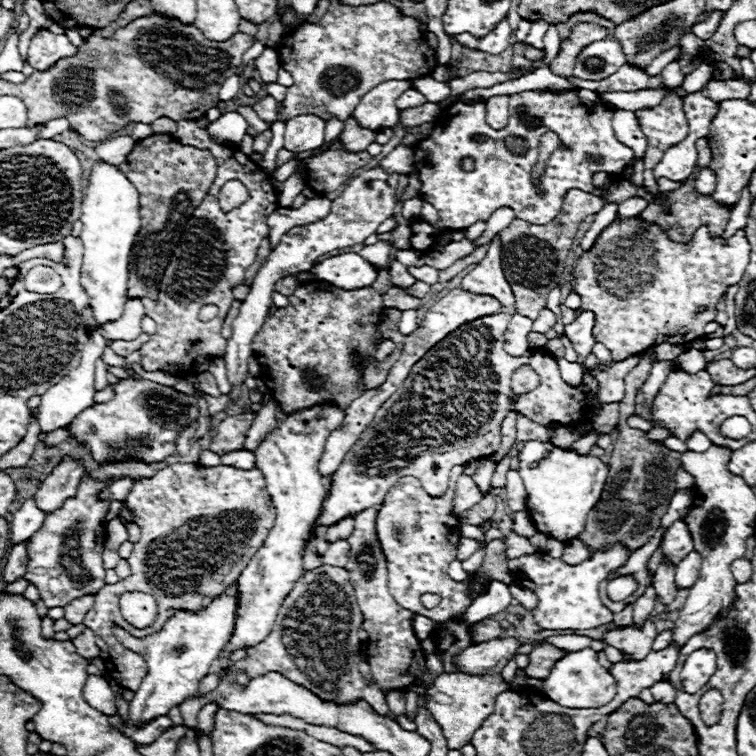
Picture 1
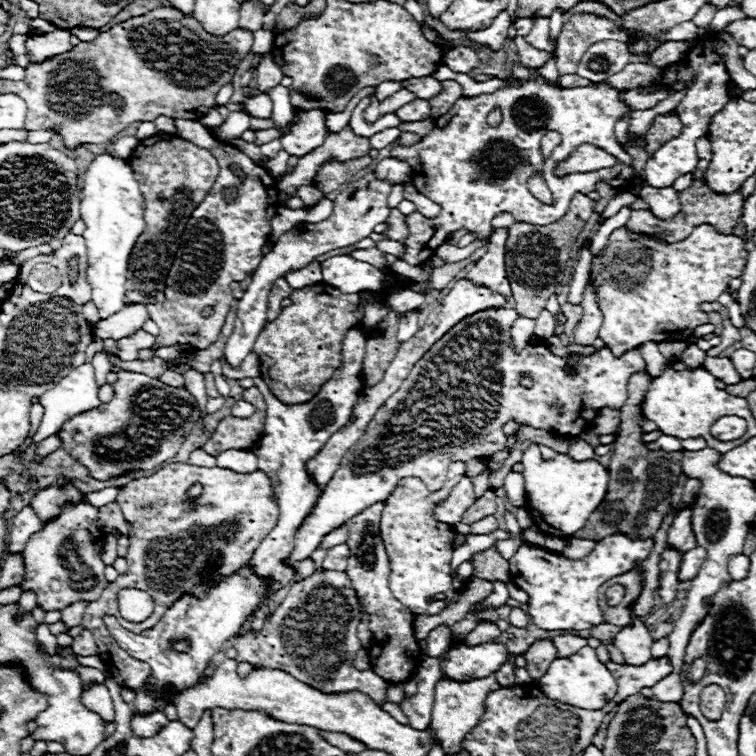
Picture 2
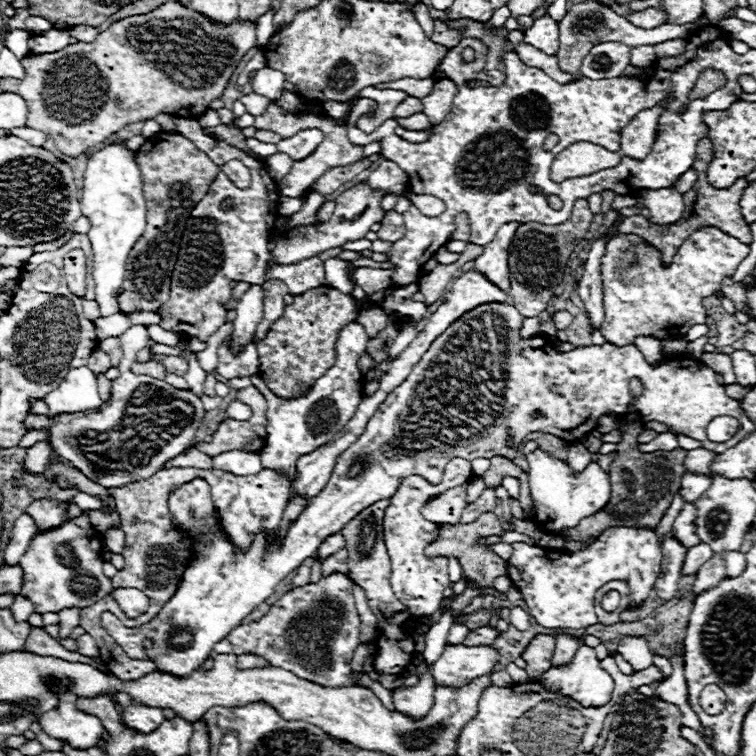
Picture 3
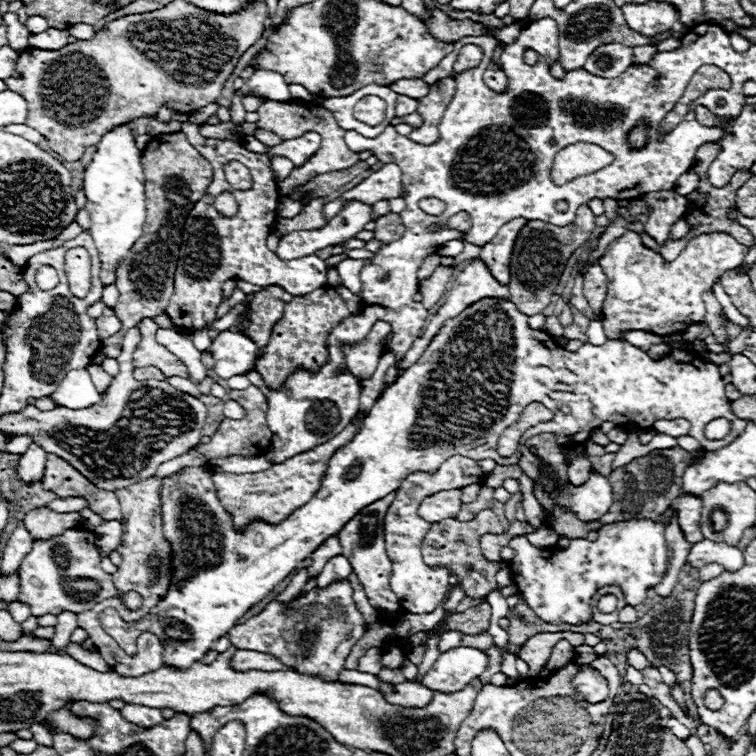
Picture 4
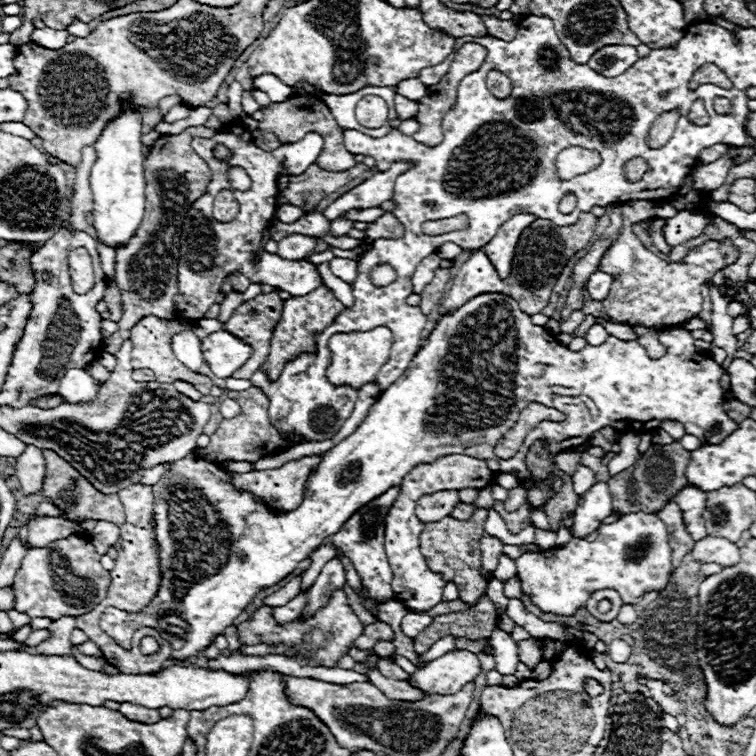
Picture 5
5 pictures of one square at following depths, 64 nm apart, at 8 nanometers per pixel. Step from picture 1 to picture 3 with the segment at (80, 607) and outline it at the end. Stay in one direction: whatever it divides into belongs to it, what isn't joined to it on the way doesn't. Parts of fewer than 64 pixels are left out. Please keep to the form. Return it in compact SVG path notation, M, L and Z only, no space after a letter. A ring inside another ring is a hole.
M64 608L58 612L60 616L60 636L58 638L68 638L70 632L80 624L80 608Z

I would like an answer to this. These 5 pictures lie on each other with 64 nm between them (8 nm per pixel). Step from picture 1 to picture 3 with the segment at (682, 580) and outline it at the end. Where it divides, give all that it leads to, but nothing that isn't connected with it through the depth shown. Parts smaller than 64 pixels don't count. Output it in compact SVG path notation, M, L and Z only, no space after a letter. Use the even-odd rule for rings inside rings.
M698 544L698 546L692 546L688 548L686 552L686 558L684 558L684 568L682 568L682 574L696 574L700 570L700 566L710 560L712 556L712 550L708 544Z

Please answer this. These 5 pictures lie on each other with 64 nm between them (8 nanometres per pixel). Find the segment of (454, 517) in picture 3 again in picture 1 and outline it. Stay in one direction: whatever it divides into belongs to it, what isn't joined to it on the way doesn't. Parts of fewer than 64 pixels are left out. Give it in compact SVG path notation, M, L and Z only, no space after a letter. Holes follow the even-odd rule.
M462 474L460 480L458 480L458 486L456 486L456 496L454 496L454 508L456 508L456 514L460 516L464 510L476 506L482 498L484 498L484 494L478 490L476 482L472 480L472 476Z

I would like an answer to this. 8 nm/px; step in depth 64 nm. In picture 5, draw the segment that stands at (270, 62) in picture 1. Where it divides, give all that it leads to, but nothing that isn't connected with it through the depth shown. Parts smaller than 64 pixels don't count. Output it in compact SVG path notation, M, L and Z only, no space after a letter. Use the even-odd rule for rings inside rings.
M260 74L252 78L252 88L266 92L272 102L284 102L292 96L292 88L286 86L278 76L272 76L272 74Z

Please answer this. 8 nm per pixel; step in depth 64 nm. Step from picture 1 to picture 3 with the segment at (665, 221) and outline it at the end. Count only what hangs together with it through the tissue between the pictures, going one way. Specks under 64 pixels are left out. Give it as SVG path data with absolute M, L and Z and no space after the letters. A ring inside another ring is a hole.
M700 176L700 178L696 180L696 184L682 196L682 198L684 198L684 204L686 204L684 214L682 214L682 218L680 218L678 222L674 222L670 228L662 228L662 226L658 226L658 224L652 224L652 222L650 222L648 218L644 218L642 214L636 214L636 216L626 218L616 232L626 232L626 234L638 234L638 236L642 236L642 238L648 240L652 246L656 246L656 248L660 248L660 250L664 252L664 260L668 260L668 258L674 256L676 246L682 244L684 238L686 238L688 234L692 234L692 230L698 230L698 228L704 228L704 226L719 228L724 233L734 236L742 243L749 245L752 241L751 230L740 211L740 198L742 198L742 192L744 192L746 186L748 186L748 182L746 182L746 178L742 178L742 180L738 180L738 182L736 182L732 188L728 188L728 190L716 190L716 188L712 188L712 186L706 182L704 176Z

